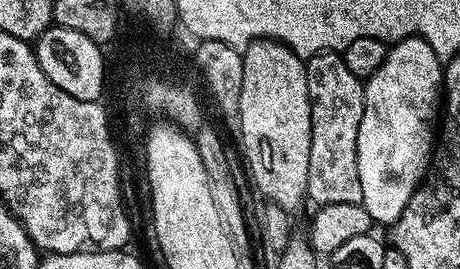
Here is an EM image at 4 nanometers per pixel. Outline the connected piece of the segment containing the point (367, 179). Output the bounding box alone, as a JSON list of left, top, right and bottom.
[357,37,443,227]

